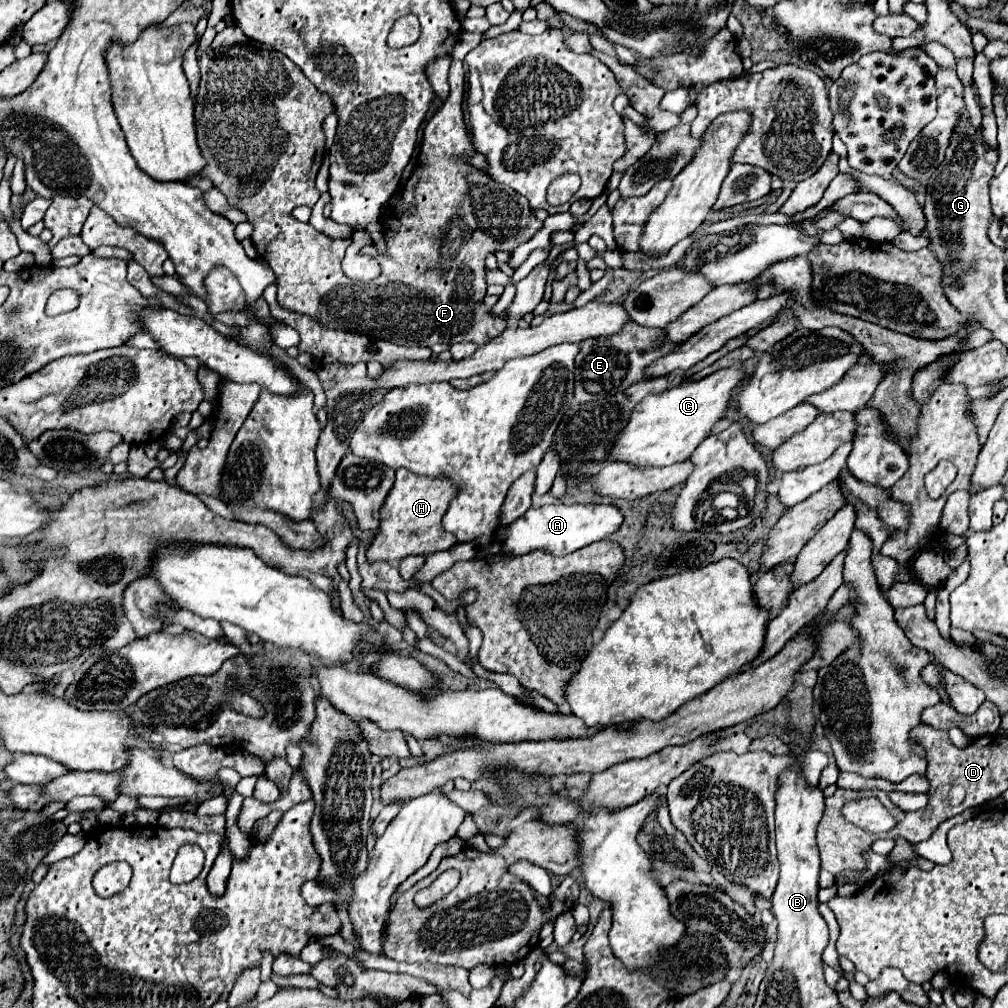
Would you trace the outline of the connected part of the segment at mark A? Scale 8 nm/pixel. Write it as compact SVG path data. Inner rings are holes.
M544 505L540 509L528 509L522 517L518 517L502 543L504 553L510 555L524 555L534 549L544 549L554 555L566 555L576 549L582 549L594 541L608 539L612 533L616 533L624 523L624 513L616 505Z

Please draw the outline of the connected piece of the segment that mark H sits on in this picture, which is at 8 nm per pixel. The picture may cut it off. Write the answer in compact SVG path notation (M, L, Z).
M406 469L396 471L394 487L390 489L384 507L380 509L380 527L366 547L366 559L372 561L400 561L408 555L432 555L436 551L448 551L456 545L456 537L442 529L440 521L446 513L450 499L456 495L456 487L448 479L430 479L414 475Z

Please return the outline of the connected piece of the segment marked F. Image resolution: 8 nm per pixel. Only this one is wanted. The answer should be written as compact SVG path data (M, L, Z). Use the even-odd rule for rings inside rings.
M248 45L228 47L208 51L198 63L202 79L196 97L194 123L198 147L206 159L200 177L210 179L214 187L226 195L228 205L240 209L248 217L248 223L254 227L250 239L258 255L272 267L278 279L278 305L282 309L310 315L328 329L368 335L406 347L432 347L434 343L452 345L460 341L484 343L508 327L502 317L496 321L496 317L492 317L488 307L482 303L486 295L484 263L486 257L494 255L498 249L512 253L520 243L532 239L532 235L540 231L542 221L534 217L528 199L512 191L512 187L504 187L504 183L488 179L488 175L474 165L468 165L466 159L472 157L474 151L462 113L466 77L462 61L452 61L450 65L448 97L428 121L418 165L400 193L404 203L416 203L416 213L404 215L400 207L386 211L384 225L388 227L388 233L384 237L388 243L388 257L380 255L376 247L366 247L366 253L376 257L382 267L382 273L368 283L352 281L342 273L340 263L352 239L330 239L320 235L310 223L300 223L292 217L294 207L314 207L320 199L320 193L314 187L314 179L324 157L324 133L320 125L324 117L334 111L332 99L322 91L316 91L300 67L296 67L290 59L284 59L280 51L252 49Z

